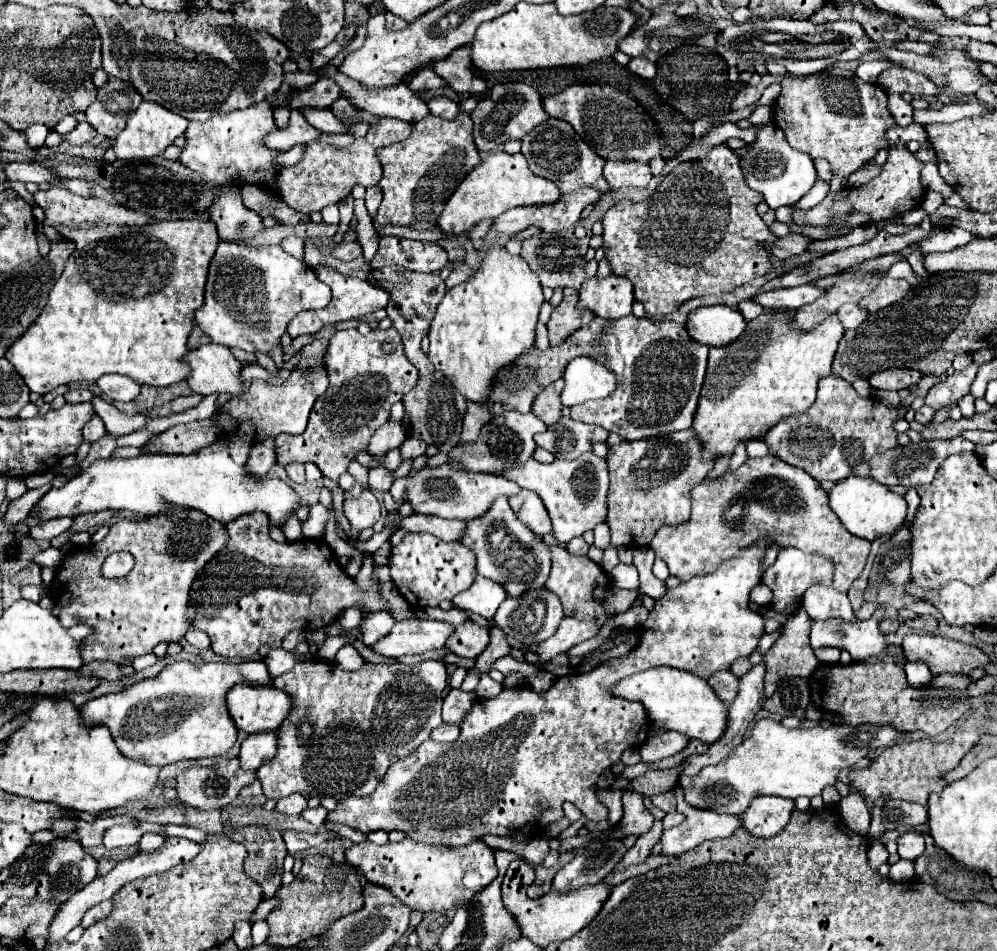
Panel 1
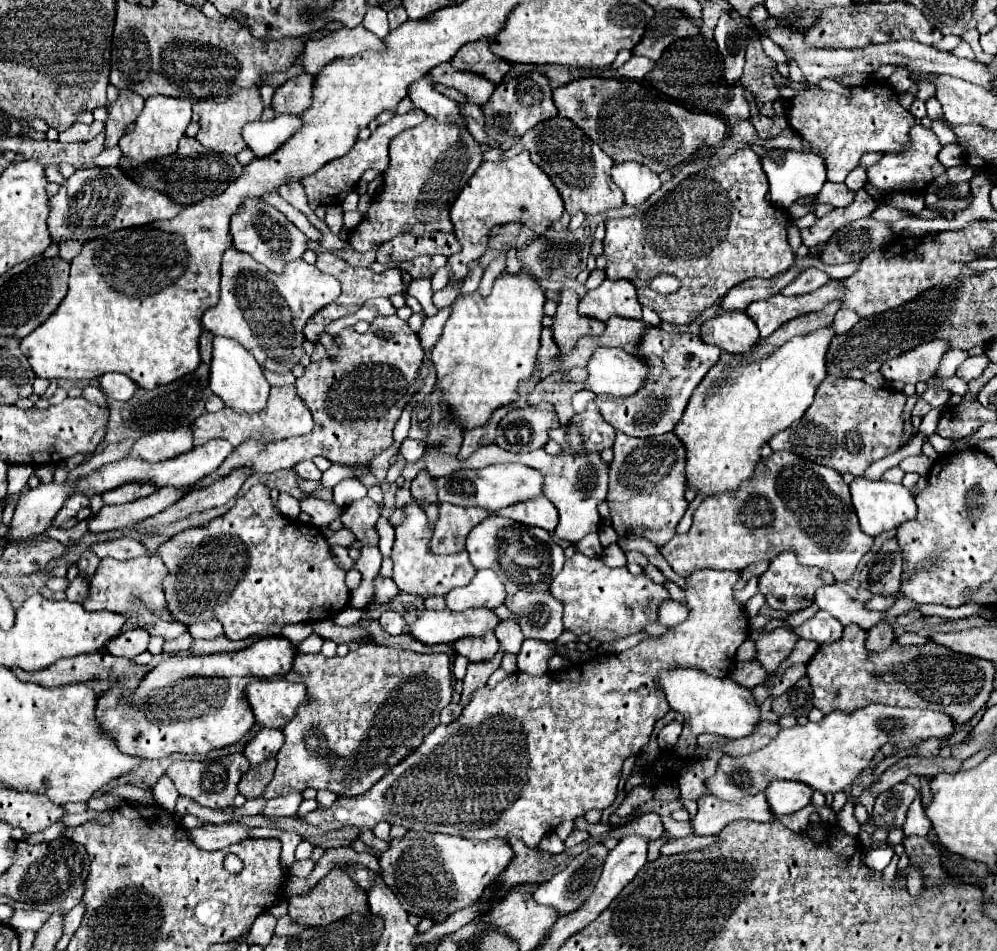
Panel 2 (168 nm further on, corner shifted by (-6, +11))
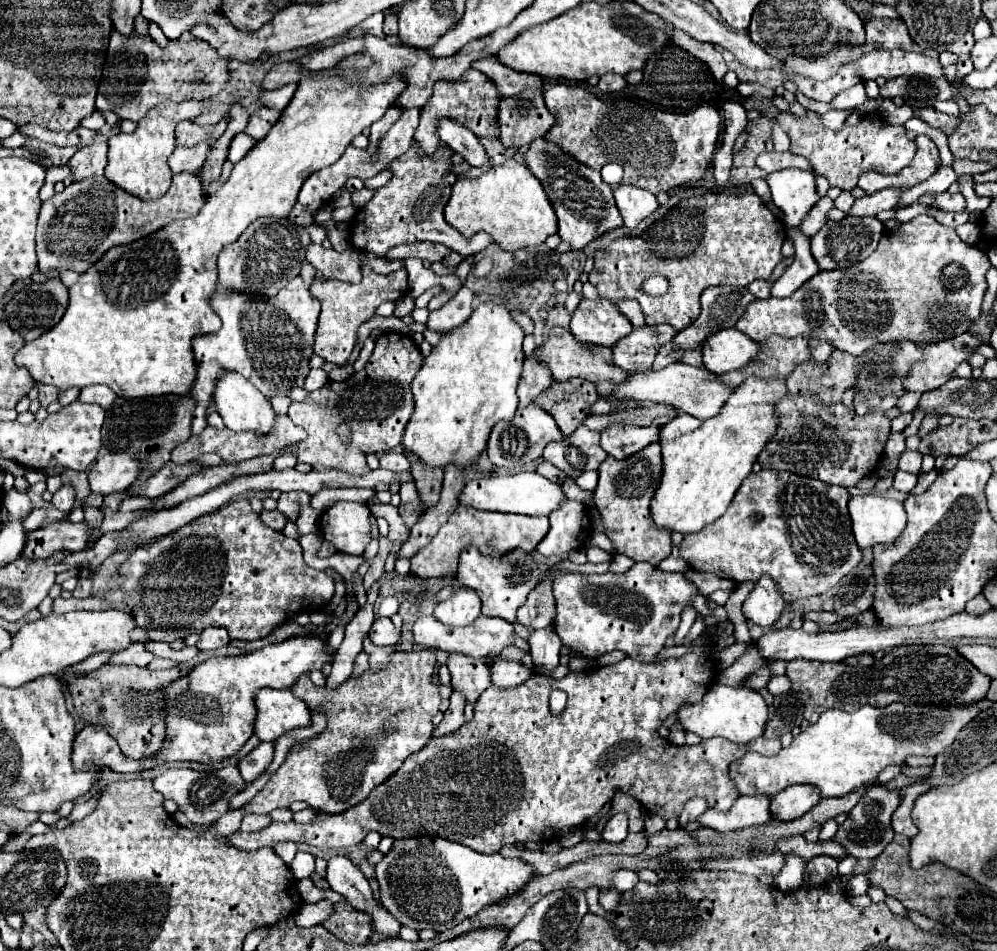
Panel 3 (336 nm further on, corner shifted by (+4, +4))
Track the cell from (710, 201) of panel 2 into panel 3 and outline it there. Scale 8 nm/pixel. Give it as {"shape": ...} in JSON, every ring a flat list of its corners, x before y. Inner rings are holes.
{"shape":[[752,188,744,194,712,194,712,196,688,196,672,206,660,220,654,222,640,236,622,236,610,242,604,250,594,254,594,270,590,272,590,282,598,294,606,300,636,298,642,306,646,324,670,324,674,330,690,326,700,314,700,294,710,286,740,286,746,288,758,278,770,278,776,264,782,260,782,244,786,240,786,226,774,218,774,214,760,202],[648,276,666,276,670,290,664,296,646,296,640,292,640,284]]}

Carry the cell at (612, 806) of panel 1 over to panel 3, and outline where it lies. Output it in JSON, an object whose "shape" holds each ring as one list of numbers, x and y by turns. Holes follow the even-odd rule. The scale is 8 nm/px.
{"shape":[[618,812,608,820,606,830,602,832,602,840,606,840,606,842,622,842,626,836,628,836,628,814]]}

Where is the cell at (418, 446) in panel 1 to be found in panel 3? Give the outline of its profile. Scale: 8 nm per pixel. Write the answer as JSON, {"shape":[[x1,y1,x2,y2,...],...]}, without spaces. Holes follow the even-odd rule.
{"shape":[[386,452,380,458,380,468,386,470,410,470,410,462,406,460,406,456,402,452]]}

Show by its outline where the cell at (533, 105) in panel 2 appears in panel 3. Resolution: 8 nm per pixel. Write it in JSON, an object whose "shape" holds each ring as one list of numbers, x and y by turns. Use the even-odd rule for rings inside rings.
{"shape":[[524,90,522,96,502,96,498,106,498,140,504,146,528,146,534,138,544,136,554,124,540,90]]}

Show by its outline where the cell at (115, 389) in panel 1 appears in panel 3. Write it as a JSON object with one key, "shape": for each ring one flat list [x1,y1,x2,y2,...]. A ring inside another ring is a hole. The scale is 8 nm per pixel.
{"shape":[[86,386,80,392,80,402,90,402,90,404,98,404,104,410,108,410,112,406,112,402,116,400,116,394,108,388,108,386]]}

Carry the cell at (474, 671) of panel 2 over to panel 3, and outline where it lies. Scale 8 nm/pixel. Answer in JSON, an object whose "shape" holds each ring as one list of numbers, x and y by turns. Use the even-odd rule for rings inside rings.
{"shape":[[454,690,452,698,450,698,450,708,444,712,444,720,434,728,434,736,444,736,450,732,456,732,464,724,464,706,466,706,464,694]]}

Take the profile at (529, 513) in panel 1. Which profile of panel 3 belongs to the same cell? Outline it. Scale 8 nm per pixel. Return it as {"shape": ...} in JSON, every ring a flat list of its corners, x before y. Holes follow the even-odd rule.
{"shape":[[460,506,448,522,438,530,438,534,432,538,428,546,424,546,416,556,412,558,412,572,418,578,434,578,434,576,444,576,446,572,456,572,458,566,458,556,460,552,474,544,480,548,484,554,492,556,502,556,514,548,522,548,532,552,538,542,546,536,548,532,548,516,522,516,522,514,500,514,500,512,482,512,474,508]]}

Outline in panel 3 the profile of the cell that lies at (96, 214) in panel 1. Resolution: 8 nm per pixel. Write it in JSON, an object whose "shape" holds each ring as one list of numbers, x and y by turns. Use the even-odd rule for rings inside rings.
{"shape":[[187,172,174,174,170,190,156,200,142,200,118,188,106,176,92,176,88,180,72,182,64,192,54,194,42,204,38,216,36,254,40,272,48,270,74,270,84,272,102,252,118,244,130,244,178,218,192,218,198,214,206,196,200,180]]}

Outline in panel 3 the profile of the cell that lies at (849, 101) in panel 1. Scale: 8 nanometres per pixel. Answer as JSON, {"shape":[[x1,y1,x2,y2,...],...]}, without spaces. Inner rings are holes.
{"shape":[[806,110,804,116,778,112,776,118,784,132,790,136,790,150,804,156,810,162,814,174,824,176,830,186,838,186,842,190,852,190,858,176,868,170,876,170,882,174,900,172,912,162,916,152,916,144,906,138,906,128,892,126,884,118,866,116,856,126,844,124,842,130,826,128,820,114,814,110]]}

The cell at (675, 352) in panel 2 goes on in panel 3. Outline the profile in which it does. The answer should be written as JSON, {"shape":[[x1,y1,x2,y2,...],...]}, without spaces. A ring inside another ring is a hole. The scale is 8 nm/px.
{"shape":[[618,422,600,432,600,444,610,456,622,460,634,452,640,452,644,446,658,442,660,430,662,426,632,426,626,422]]}

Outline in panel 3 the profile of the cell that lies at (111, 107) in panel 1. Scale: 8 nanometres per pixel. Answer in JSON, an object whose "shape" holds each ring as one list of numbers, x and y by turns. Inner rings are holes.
{"shape":[[100,145,99,148,85,146,78,150,78,156,72,156,72,160,70,160,72,180,100,176,107,165,107,152,107,145]]}

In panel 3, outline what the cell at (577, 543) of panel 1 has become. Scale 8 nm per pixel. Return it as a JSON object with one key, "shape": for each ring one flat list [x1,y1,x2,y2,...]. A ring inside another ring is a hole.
{"shape":[[544,580,530,592,528,602,518,610,516,622,524,624,524,626,544,628,544,626,552,624,554,616,556,616,556,604,554,604,554,596,552,596,552,582]]}

